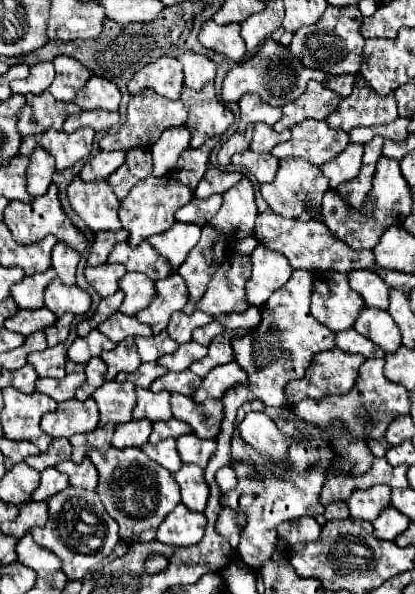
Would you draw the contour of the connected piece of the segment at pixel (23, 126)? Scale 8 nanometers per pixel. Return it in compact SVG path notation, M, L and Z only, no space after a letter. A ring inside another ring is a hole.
M49 90L43 94L27 94L25 98L27 104L17 116L17 128L23 138L31 134L43 134L49 128L61 130L67 116L81 112L75 102L59 102Z

